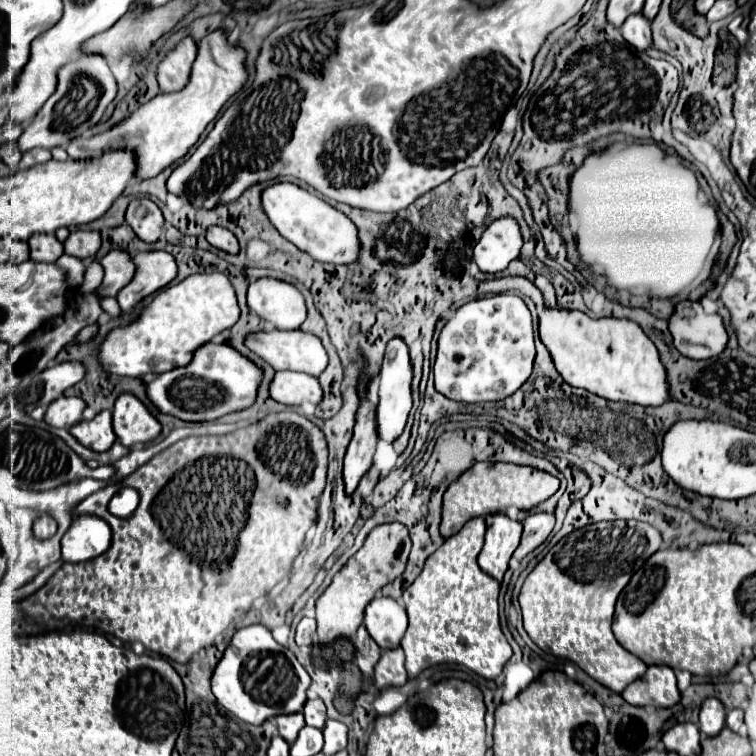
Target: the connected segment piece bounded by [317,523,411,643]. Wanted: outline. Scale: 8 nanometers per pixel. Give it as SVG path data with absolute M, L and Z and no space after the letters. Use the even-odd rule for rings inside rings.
M385 523L375 527L365 545L343 565L339 575L335 575L333 583L323 591L317 599L317 639L319 643L331 643L339 637L355 637L355 631L363 623L363 611L375 593L387 585L389 581L397 579L407 565L407 557L411 551L409 531L401 523Z

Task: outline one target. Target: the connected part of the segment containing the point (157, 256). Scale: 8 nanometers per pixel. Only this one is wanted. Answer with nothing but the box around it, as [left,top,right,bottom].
[117,251,177,311]

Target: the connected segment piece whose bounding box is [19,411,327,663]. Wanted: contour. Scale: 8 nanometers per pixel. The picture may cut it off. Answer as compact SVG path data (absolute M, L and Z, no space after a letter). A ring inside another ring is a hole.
M281 411L281 413L273 413L267 415L263 421L253 423L245 429L237 429L229 435L203 435L203 437L185 437L177 443L173 443L171 447L163 449L159 455L151 457L147 463L143 463L139 469L135 469L129 477L123 479L125 487L133 487L139 491L139 505L133 511L131 517L115 517L107 511L107 503L111 499L111 495L117 491L117 487L103 487L99 491L95 491L93 495L89 495L87 499L83 499L75 511L87 511L91 515L99 515L101 519L105 519L113 531L113 539L111 545L107 549L107 553L101 553L99 557L91 559L91 561L83 561L77 565L63 565L39 591L35 591L33 595L29 595L27 599L23 599L19 603L23 619L21 623L25 623L25 631L27 633L49 633L49 631L57 631L61 629L61 625L67 623L79 623L91 629L101 629L105 633L111 633L115 637L119 637L125 643L135 643L139 641L145 649L161 653L177 663L187 663L191 659L191 655L195 655L199 649L213 645L215 637L221 635L237 617L245 615L253 601L259 597L265 597L281 579L289 577L291 567L295 557L299 555L301 547L303 547L303 539L305 533L309 531L309 527L315 523L317 519L317 503L319 503L319 495L325 487L325 475L327 475L327 441L323 431L313 425L309 419L293 413L293 411ZM211 461L227 461L229 469L227 469L227 477L225 479L217 479L217 475L211 475Z

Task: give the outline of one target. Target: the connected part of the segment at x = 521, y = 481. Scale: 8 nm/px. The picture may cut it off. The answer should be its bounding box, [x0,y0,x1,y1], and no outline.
[439,463,559,539]

